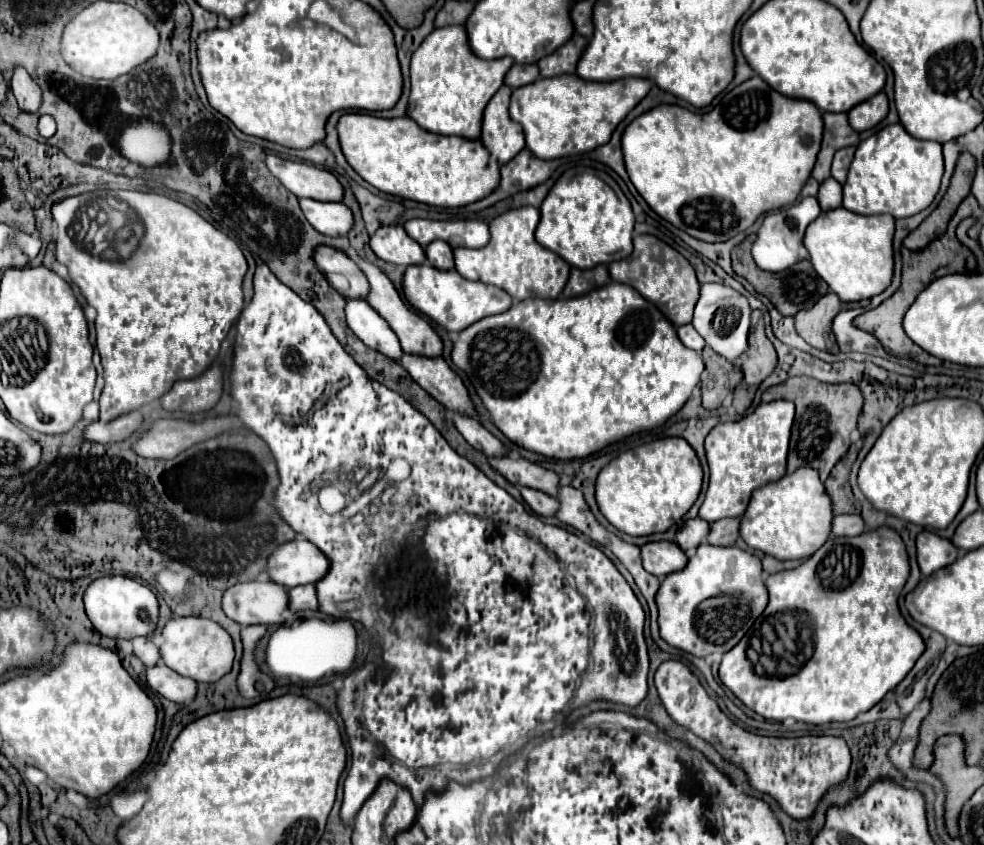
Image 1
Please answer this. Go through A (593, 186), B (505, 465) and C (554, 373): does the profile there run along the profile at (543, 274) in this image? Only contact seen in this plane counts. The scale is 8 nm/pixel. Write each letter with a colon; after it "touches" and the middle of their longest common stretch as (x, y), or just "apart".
A: touches (545, 246)
B: apart
C: touches (537, 297)

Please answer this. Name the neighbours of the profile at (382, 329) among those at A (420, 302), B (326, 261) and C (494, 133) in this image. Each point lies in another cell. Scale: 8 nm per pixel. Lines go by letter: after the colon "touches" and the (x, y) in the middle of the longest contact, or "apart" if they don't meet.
A: apart
B: touches (355, 298)
C: apart

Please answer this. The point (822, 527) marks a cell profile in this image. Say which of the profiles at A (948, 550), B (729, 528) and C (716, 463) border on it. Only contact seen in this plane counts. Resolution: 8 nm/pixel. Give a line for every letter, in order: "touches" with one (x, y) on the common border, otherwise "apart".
A: apart
B: touches (738, 527)
C: touches (759, 488)

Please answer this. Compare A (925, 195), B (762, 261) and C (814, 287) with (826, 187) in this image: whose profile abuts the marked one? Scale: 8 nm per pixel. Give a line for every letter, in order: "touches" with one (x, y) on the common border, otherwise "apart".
A: touches (841, 195)
B: touches (818, 203)
C: apart

